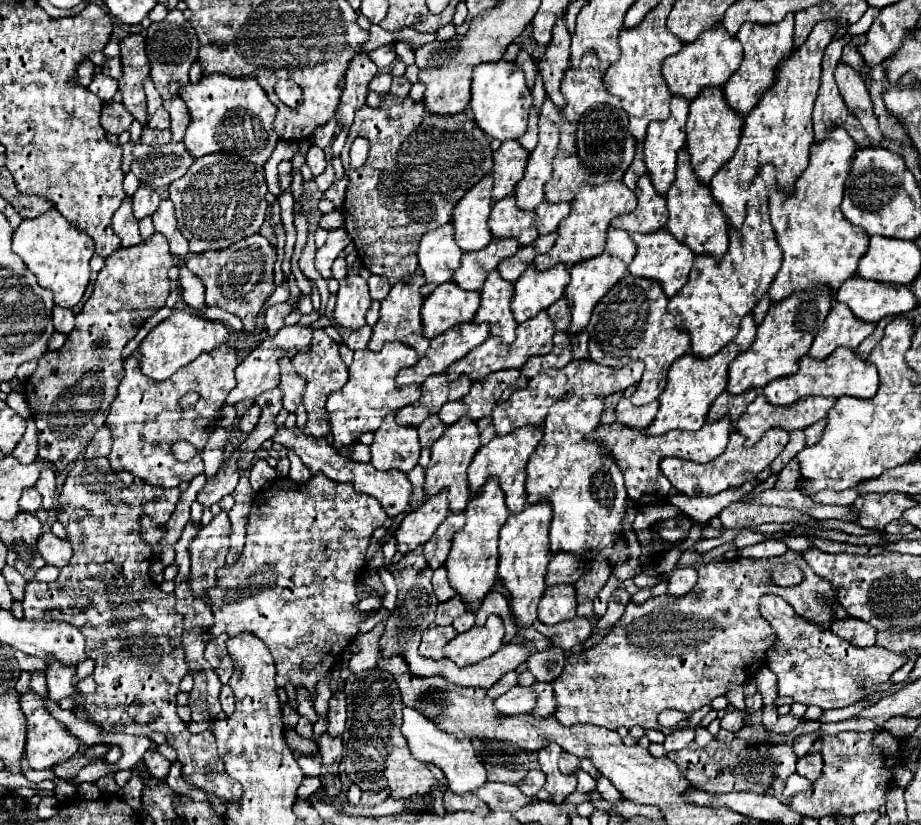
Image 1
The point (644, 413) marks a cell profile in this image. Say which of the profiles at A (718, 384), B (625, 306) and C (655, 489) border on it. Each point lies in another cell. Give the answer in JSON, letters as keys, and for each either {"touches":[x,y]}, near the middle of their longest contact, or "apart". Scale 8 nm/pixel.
{"A":{"touches":[655,414]},"B":{"touches":[643,404]},"C":{"touches":[629,425]}}

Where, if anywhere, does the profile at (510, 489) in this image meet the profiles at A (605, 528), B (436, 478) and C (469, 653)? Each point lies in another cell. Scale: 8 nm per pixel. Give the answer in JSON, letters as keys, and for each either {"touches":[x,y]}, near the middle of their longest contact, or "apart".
{"A":{"touches":[526,471]},"B":{"touches":[467,470]},"C":"apart"}

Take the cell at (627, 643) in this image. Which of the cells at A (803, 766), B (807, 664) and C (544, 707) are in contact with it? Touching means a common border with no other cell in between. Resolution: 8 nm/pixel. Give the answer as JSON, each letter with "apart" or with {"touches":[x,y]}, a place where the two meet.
{"A":"apart","B":{"touches":[773,628]},"C":{"touches":[554,697]}}

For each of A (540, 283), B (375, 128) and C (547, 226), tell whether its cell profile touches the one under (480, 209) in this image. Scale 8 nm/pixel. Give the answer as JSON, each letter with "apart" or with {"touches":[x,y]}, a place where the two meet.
{"A":"apart","B":{"touches":[466,193]},"C":"apart"}

